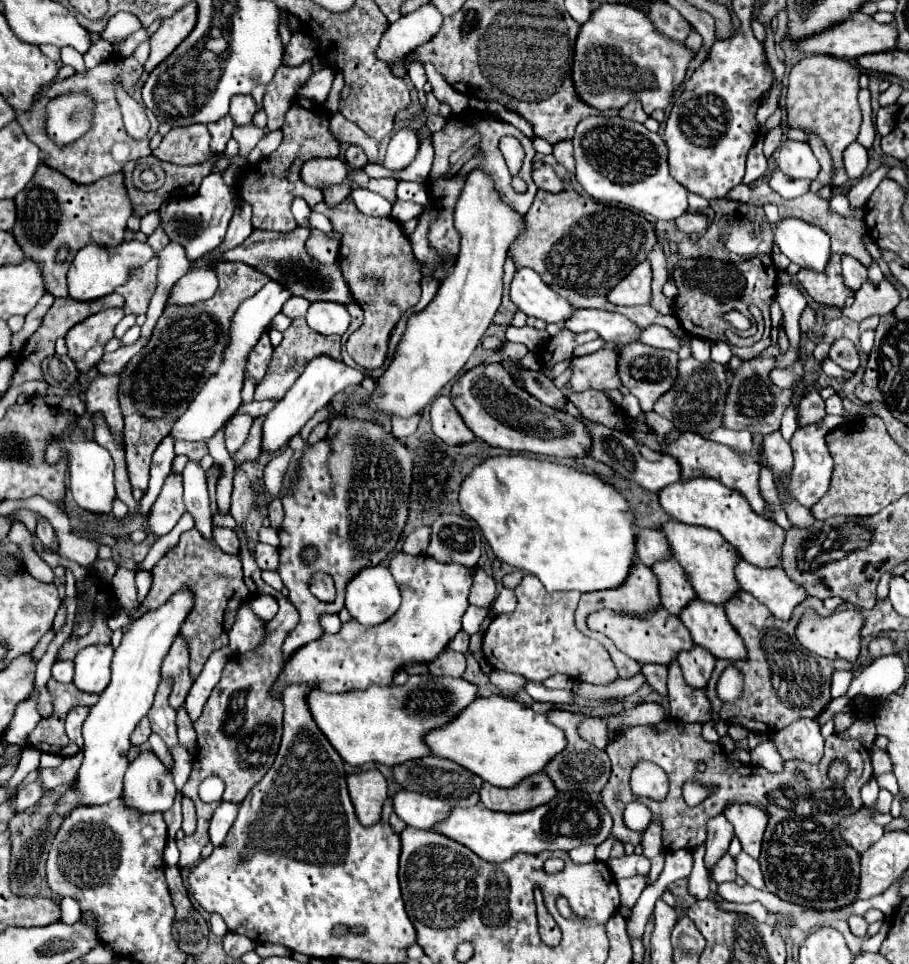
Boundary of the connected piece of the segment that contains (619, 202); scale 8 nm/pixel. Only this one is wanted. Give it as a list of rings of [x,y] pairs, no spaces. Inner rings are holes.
[[[589,116],[577,124],[573,144],[577,180],[591,198],[603,204],[631,208],[657,220],[675,220],[689,210],[685,188],[669,174],[663,138],[649,132],[643,124],[619,116]]]

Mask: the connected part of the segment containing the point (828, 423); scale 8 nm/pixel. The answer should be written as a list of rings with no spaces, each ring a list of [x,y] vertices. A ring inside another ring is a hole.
[[[827,416],[823,420],[821,426],[809,426],[809,428],[799,428],[793,438],[791,438],[791,448],[793,448],[793,456],[795,456],[795,466],[791,472],[791,478],[785,480],[785,484],[789,486],[789,496],[795,498],[801,506],[811,508],[827,490],[829,490],[829,482],[831,482],[831,470],[833,470],[833,458],[829,456],[829,450],[825,448],[825,434],[837,426],[841,426],[845,422],[845,418],[841,416]]]

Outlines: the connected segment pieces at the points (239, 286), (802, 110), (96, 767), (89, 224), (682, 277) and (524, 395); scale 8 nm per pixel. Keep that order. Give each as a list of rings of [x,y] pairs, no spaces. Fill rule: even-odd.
[[[237,262],[217,264],[217,278],[219,288],[207,302],[185,308],[165,308],[149,344],[133,356],[123,370],[125,374],[121,372],[119,402],[125,418],[125,456],[133,488],[147,490],[149,464],[155,448],[165,436],[169,436],[173,422],[181,416],[181,412],[185,412],[189,400],[193,400],[201,384],[217,372],[233,312],[243,300],[251,298],[267,284],[261,272],[253,272],[247,264]]]
[[[805,56],[791,68],[787,86],[787,116],[791,128],[811,128],[821,136],[827,150],[833,156],[833,186],[842,186],[848,181],[843,163],[843,150],[857,140],[861,126],[861,108],[857,102],[859,70],[841,58],[833,56]]]
[[[181,588],[181,592],[177,590],[163,606],[137,618],[125,632],[111,662],[113,678],[105,688],[105,692],[101,694],[97,706],[91,708],[83,724],[85,760],[79,768],[79,778],[75,782],[75,788],[67,790],[67,794],[57,804],[57,812],[63,814],[79,806],[107,804],[123,796],[123,776],[129,766],[127,752],[131,748],[129,736],[135,730],[137,722],[149,712],[153,704],[153,696],[161,680],[161,662],[169,652],[175,636],[179,634],[185,618],[189,616],[191,608],[193,608],[193,592]]]
[[[39,164],[33,180],[25,190],[15,198],[17,206],[17,222],[11,230],[13,238],[21,246],[21,250],[31,256],[45,276],[45,288],[55,298],[67,296],[67,268],[71,266],[73,254],[77,254],[83,246],[95,242],[101,248],[115,248],[123,242],[127,220],[131,216],[131,202],[127,190],[123,186],[123,174],[103,176],[93,184],[81,186],[67,176],[51,170],[45,164]],[[61,244],[71,246],[71,254],[67,262],[55,262],[57,248]]]
[[[769,254],[753,256],[753,258],[739,262],[739,264],[731,264],[731,262],[723,262],[723,260],[711,260],[711,258],[697,258],[697,260],[683,258],[683,260],[675,262],[671,280],[679,288],[679,294],[673,302],[673,316],[681,322],[683,330],[689,336],[705,338],[709,342],[725,340],[727,324],[725,324],[721,314],[729,312],[731,308],[739,310],[739,312],[747,312],[749,304],[757,304],[765,316],[765,336],[755,346],[742,347],[745,352],[749,350],[749,354],[741,354],[740,358],[743,360],[755,358],[771,344],[769,306],[771,306],[771,300],[777,292],[777,270],[775,270]]]
[[[479,364],[467,370],[453,386],[451,400],[461,412],[465,424],[473,434],[487,442],[511,452],[533,452],[557,458],[585,458],[591,446],[591,434],[585,424],[561,410],[545,406],[529,392],[521,390],[511,374],[501,364]]]

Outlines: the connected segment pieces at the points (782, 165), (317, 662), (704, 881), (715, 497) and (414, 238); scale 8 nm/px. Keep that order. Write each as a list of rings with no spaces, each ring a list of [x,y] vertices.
[[[787,140],[779,148],[777,164],[779,164],[779,170],[785,172],[787,176],[807,178],[807,180],[815,180],[821,170],[809,144],[807,142],[793,142],[793,140]]]
[[[397,552],[389,562],[389,572],[401,590],[403,602],[399,610],[385,624],[369,628],[351,618],[341,626],[339,634],[325,634],[321,640],[297,650],[293,660],[281,672],[273,696],[281,698],[281,688],[293,682],[313,682],[325,692],[365,690],[369,684],[387,686],[393,682],[393,674],[405,664],[433,662],[461,630],[461,618],[469,606],[467,596],[477,568],[479,566],[465,568],[461,564],[441,564],[431,556],[409,556]]]
[[[697,848],[693,850],[693,872],[689,876],[689,896],[697,898],[697,900],[703,900],[707,898],[709,894],[709,876],[707,876],[707,868],[703,864],[703,854],[705,854],[705,848]]]
[[[701,478],[701,480],[685,480],[683,484],[673,484],[659,492],[661,506],[665,512],[683,522],[693,526],[705,526],[717,530],[729,544],[733,544],[749,564],[759,568],[775,568],[781,564],[781,548],[785,542],[785,530],[777,526],[773,520],[765,516],[757,516],[743,494],[723,486],[719,480]]]
[[[429,204],[425,208],[425,212],[419,216],[419,224],[409,238],[411,246],[413,246],[413,254],[417,258],[421,258],[421,262],[433,262],[435,260],[435,254],[427,244],[427,232],[429,232],[429,224],[433,218],[435,218],[435,208],[433,208],[433,204]]]

